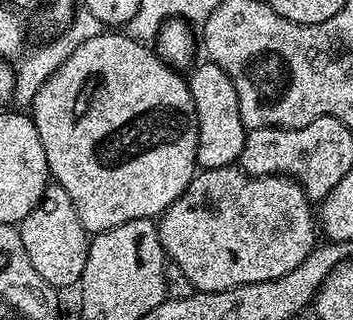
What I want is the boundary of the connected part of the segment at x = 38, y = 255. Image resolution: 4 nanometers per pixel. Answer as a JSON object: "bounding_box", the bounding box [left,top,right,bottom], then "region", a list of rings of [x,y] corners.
{"bounding_box":[19,182,91,290],"region":[[[56,182],[50,183],[39,198],[39,202],[23,218],[19,225],[23,238],[23,250],[27,250],[27,258],[35,271],[50,286],[64,290],[80,285],[83,266],[87,266],[87,250],[91,239],[90,233],[85,231],[83,222],[79,222],[79,214],[75,214],[75,202],[67,195],[67,190]]]}

